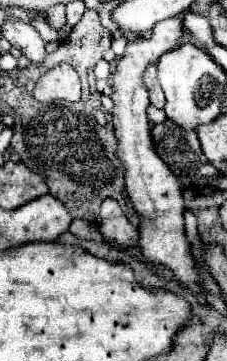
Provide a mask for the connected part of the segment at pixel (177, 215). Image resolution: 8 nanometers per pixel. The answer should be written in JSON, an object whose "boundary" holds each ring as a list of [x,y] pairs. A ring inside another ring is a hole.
{"boundary":[[[174,16],[172,20],[164,20],[156,24],[144,38],[138,38],[136,42],[128,42],[124,56],[118,60],[118,68],[112,76],[114,86],[114,110],[112,110],[112,122],[116,128],[118,138],[118,156],[124,162],[126,170],[126,192],[128,198],[134,204],[134,210],[146,220],[140,226],[140,248],[146,260],[168,266],[176,280],[188,284],[194,292],[200,290],[198,286],[198,274],[194,270],[194,258],[188,250],[188,240],[184,234],[184,200],[178,178],[172,174],[172,170],[162,164],[160,156],[156,154],[152,146],[150,136],[150,120],[146,116],[146,108],[150,104],[148,92],[142,84],[142,74],[148,64],[156,62],[164,52],[170,52],[174,46],[178,46],[178,40],[184,32],[180,16]]]}

